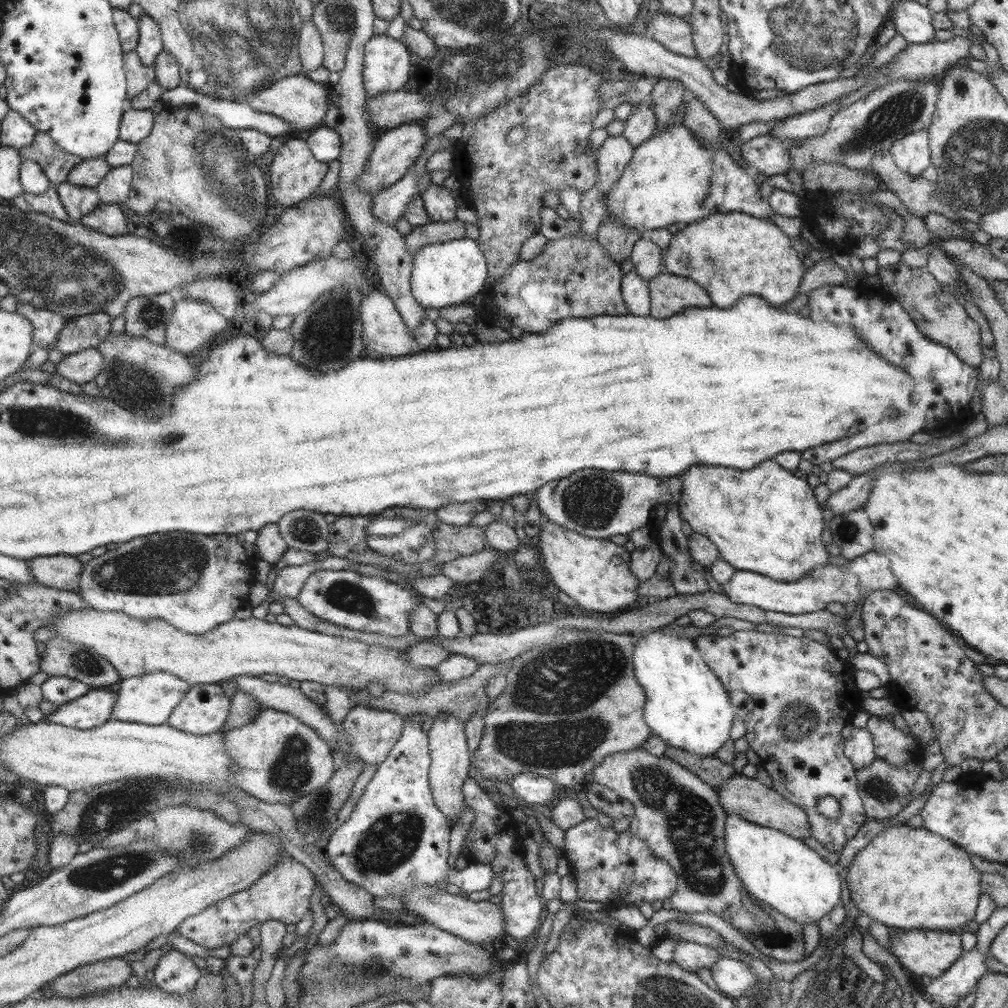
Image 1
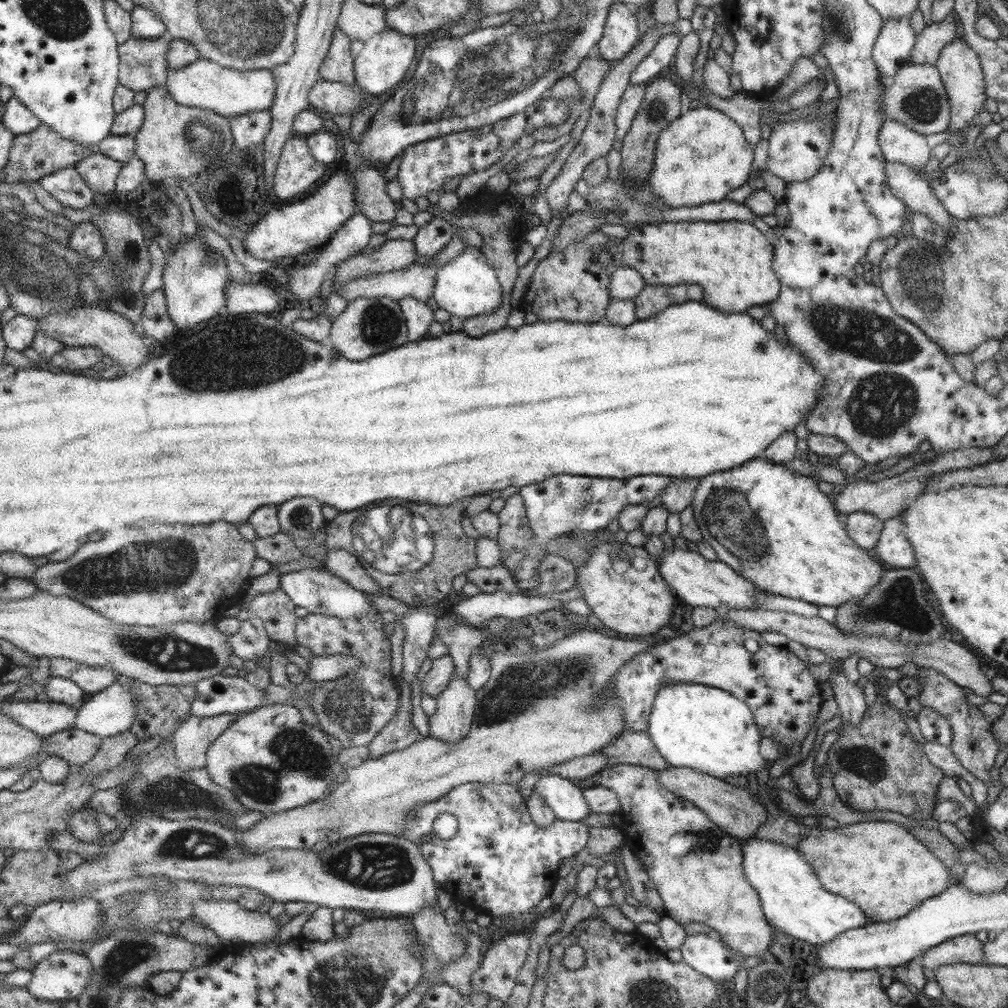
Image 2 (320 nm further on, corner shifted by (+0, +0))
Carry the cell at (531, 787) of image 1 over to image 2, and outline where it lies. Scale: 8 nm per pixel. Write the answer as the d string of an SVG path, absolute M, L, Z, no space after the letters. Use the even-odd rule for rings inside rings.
M556 774L543 775L535 782L533 793L543 797L557 821L581 822L590 813L582 790Z

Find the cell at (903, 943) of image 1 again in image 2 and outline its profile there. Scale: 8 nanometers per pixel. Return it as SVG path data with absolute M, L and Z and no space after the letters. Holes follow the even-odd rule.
M972 934L961 935L925 950L917 960L932 971L938 966L955 963L983 965L983 943Z

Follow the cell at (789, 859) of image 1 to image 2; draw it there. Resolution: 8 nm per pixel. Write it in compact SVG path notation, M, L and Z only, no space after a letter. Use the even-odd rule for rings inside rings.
M760 838L748 839L742 845L742 866L747 882L758 892L766 921L775 929L809 944L823 945L846 930L868 923L863 910L845 898L823 890L817 875L803 860L796 847Z

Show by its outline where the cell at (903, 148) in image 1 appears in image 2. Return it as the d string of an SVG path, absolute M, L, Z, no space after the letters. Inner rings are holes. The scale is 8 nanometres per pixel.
M885 119L882 122L878 133L878 146L886 162L905 164L919 174L930 157L924 136L909 130L909 127L895 119Z

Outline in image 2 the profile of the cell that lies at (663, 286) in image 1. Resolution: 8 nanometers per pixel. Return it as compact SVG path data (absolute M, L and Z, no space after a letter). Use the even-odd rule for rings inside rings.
M651 286L645 287L633 298L637 321L650 319L671 305L679 305L687 300L701 300L699 286Z

